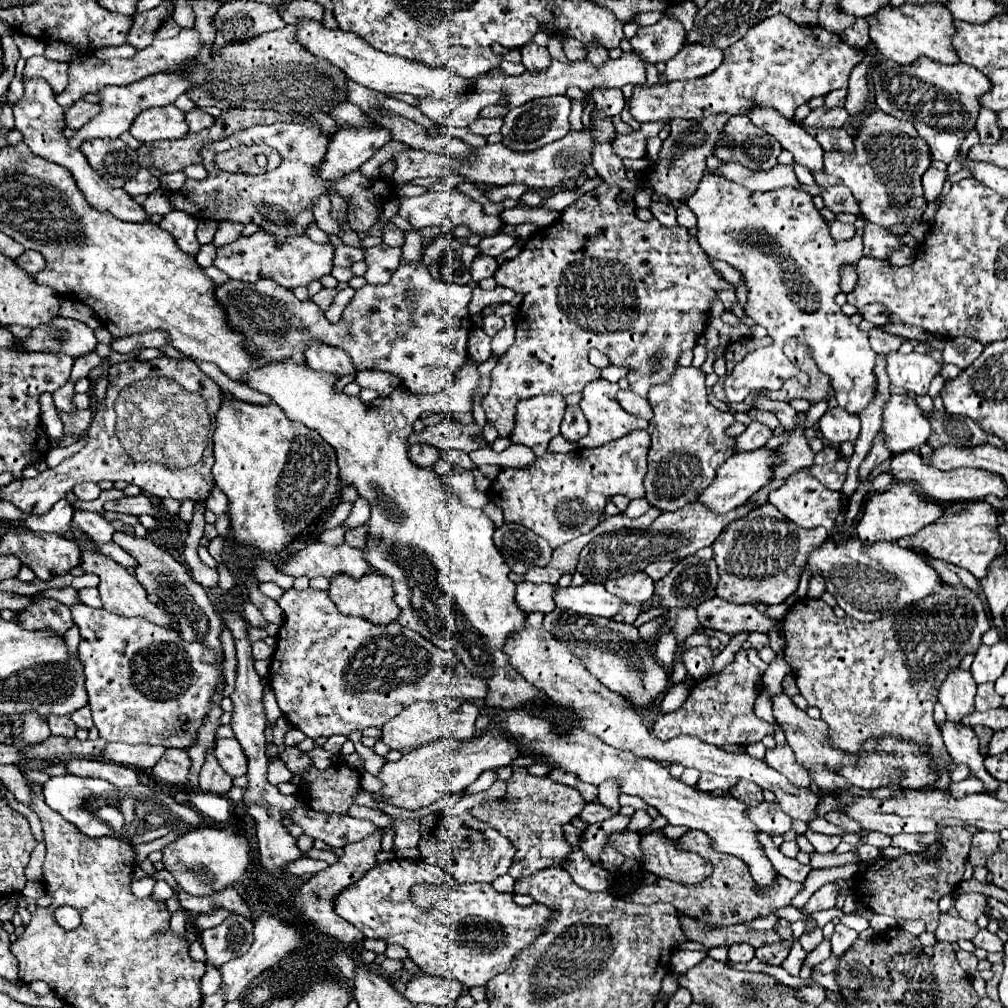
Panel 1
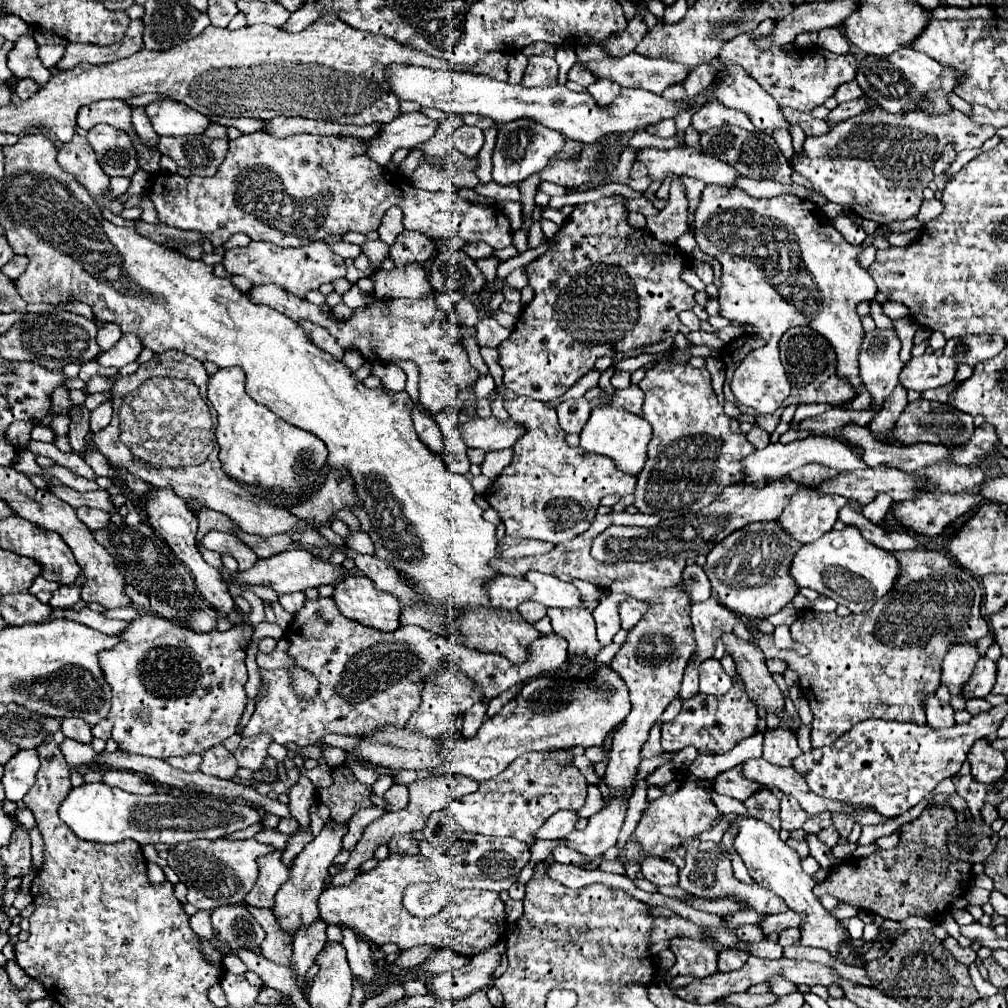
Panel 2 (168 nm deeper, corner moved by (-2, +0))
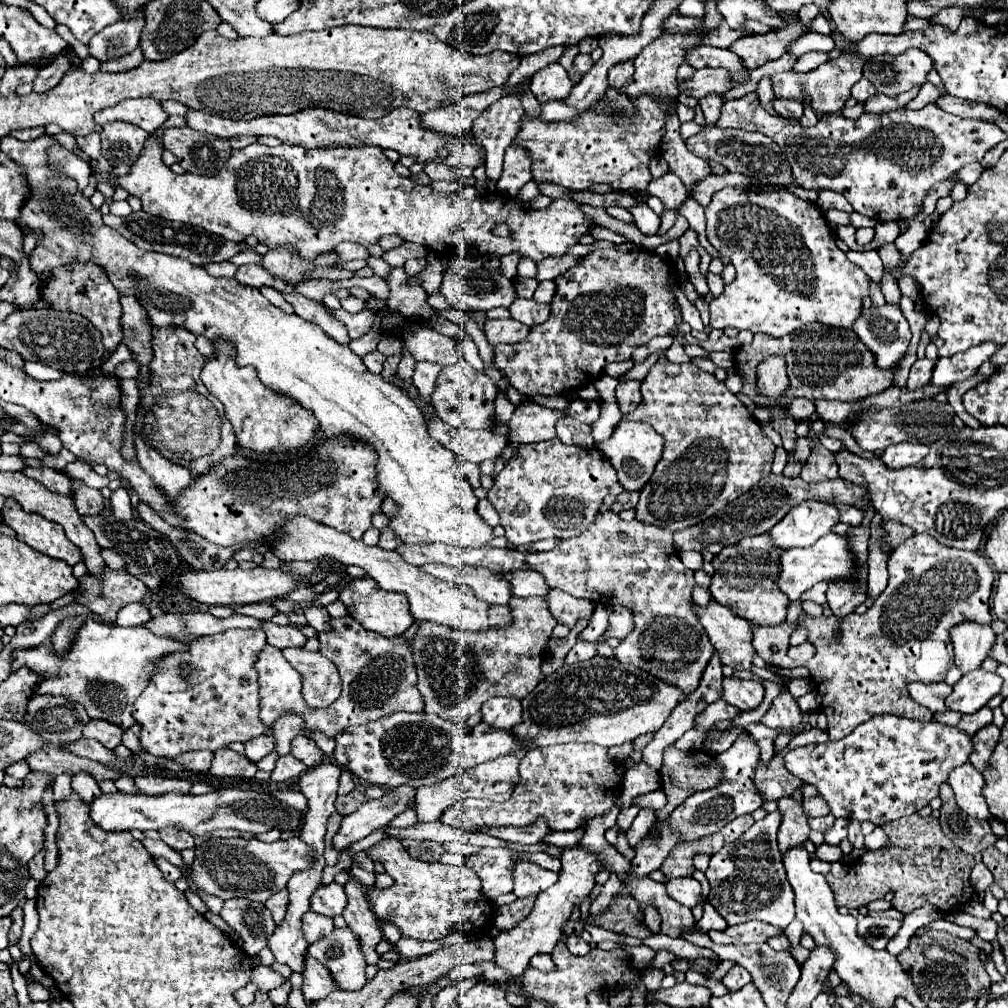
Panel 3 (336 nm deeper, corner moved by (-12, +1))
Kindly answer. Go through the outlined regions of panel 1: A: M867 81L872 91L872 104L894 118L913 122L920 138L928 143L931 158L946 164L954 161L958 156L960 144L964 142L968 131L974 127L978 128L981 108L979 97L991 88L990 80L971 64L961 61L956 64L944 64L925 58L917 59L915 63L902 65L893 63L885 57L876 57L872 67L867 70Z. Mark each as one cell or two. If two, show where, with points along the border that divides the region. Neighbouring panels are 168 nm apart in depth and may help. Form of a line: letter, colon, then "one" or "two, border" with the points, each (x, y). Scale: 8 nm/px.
A: one

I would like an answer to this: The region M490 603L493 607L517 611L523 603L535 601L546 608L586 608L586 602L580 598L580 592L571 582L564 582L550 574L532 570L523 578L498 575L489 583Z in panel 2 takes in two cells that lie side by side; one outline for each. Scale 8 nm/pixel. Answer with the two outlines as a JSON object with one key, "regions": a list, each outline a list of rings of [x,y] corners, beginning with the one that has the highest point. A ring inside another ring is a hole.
{"regions":[[[[532,570],[526,573],[525,580],[536,587],[531,601],[546,608],[586,608],[586,602],[580,598],[580,592],[571,582],[564,582],[550,574]]],[[[498,575],[489,583],[490,603],[493,607],[517,611],[523,603],[531,601],[536,587],[525,578]]]]}

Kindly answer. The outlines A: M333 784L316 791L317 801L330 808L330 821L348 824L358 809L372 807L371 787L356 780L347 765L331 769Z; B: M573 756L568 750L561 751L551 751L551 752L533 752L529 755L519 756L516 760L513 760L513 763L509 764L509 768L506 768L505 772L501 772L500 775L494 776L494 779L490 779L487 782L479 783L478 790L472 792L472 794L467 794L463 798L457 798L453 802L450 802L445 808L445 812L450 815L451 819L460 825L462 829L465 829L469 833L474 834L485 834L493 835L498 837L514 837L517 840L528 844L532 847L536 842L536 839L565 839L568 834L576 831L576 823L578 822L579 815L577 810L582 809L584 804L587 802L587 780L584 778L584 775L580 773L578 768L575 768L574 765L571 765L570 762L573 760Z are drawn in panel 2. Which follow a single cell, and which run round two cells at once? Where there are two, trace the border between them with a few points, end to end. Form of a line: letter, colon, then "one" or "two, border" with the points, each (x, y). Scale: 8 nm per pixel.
A: one
B: two, border (576, 811), (572, 809), (556, 811), (536, 831), (534, 835), (536, 838)

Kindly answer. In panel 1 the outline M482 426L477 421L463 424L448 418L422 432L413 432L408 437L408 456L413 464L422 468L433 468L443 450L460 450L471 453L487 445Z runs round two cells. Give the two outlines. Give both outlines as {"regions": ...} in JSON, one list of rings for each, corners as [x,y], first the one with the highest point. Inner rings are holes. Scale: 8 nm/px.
{"regions":[[[[448,418],[434,426],[424,428],[422,432],[413,432],[408,437],[409,445],[414,443],[426,444],[443,450],[460,450],[465,453],[471,453],[478,448],[484,448],[487,445],[484,440],[482,426],[477,424],[477,421],[471,424],[463,424],[462,422],[454,421]]],[[[414,443],[408,450],[408,456],[410,456],[412,463],[422,468],[433,468],[440,453],[435,447],[419,443]]]]}

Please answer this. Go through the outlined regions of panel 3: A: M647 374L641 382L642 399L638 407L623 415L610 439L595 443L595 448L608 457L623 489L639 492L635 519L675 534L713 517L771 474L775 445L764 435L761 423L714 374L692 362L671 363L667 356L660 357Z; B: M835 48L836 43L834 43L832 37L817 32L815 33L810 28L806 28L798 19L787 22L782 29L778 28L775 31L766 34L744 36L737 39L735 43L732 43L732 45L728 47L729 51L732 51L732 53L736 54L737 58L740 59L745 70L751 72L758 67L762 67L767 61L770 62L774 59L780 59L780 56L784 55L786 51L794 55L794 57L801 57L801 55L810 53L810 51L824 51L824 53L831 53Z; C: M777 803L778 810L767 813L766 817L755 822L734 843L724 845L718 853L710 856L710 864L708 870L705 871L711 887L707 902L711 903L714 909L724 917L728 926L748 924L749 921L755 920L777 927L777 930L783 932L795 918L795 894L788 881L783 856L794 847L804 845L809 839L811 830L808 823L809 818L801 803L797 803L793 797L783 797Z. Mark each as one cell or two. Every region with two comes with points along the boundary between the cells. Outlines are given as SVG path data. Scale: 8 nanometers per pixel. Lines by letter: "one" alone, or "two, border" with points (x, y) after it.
A: two, border (623, 420), (644, 421), (664, 440), (661, 457), (651, 476), (639, 492)
B: two, border (808, 28), (796, 38), (786, 50)
C: two, border (779, 810), (782, 817), (777, 830), (776, 840), (778, 849), (783, 855)

